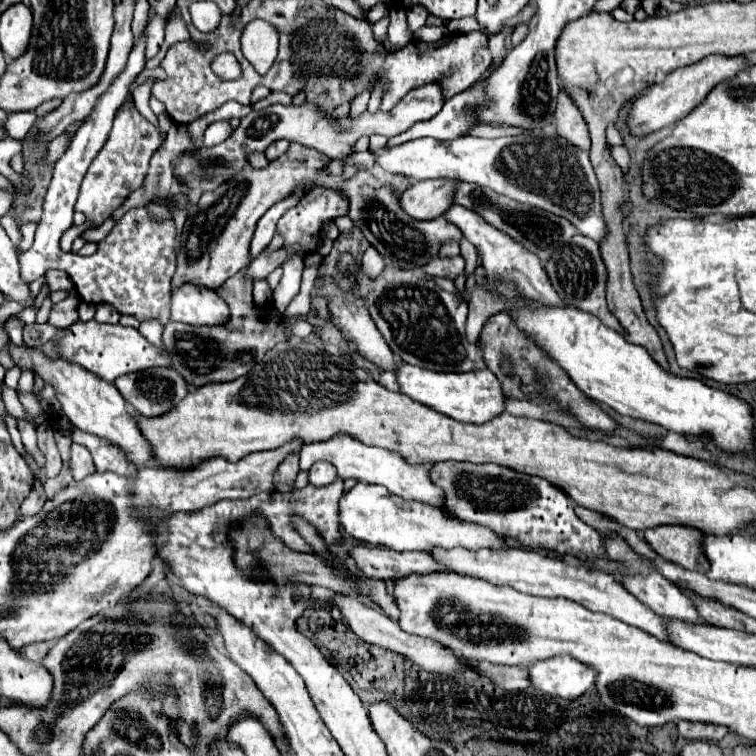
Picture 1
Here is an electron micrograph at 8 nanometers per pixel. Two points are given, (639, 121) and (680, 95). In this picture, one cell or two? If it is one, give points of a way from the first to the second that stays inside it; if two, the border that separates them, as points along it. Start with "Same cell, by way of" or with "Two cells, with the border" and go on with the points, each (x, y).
Same cell, by way of (657, 115), (672, 109)

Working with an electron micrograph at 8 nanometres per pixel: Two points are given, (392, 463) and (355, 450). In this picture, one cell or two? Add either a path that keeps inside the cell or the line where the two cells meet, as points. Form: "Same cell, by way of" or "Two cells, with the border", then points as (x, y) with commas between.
Same cell, by way of (374, 454)

